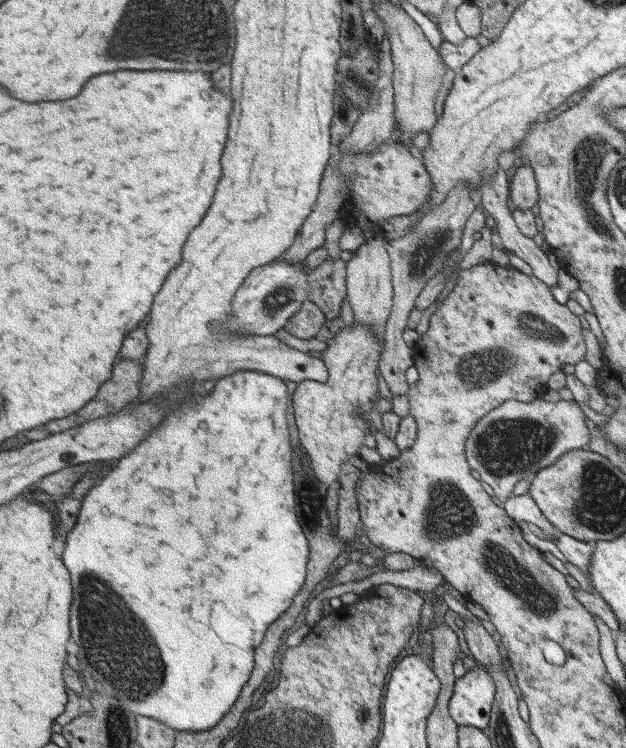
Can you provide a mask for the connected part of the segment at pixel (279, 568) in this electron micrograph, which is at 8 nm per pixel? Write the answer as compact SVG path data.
M241 370L235 374L218 378L211 396L199 402L187 402L185 408L169 416L169 420L151 430L151 436L141 442L129 456L121 458L117 468L95 486L85 502L83 516L75 530L67 536L65 564L69 564L75 588L71 624L73 642L81 648L79 660L81 670L95 678L96 690L115 696L123 707L138 715L153 718L175 728L177 731L204 731L217 726L241 696L241 691L252 678L256 665L256 648L264 641L269 628L293 606L293 601L307 583L310 543L303 532L295 512L295 484L293 484L293 446L289 430L289 406L293 396L287 392L287 380L258 370Z

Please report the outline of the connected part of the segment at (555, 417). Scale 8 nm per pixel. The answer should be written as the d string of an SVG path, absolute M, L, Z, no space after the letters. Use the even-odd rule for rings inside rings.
M507 399L480 419L477 432L469 436L469 444L464 444L464 456L469 468L478 472L479 478L491 488L491 498L499 506L519 479L531 477L537 469L553 464L559 455L581 449L589 442L585 416L573 400L521 402Z

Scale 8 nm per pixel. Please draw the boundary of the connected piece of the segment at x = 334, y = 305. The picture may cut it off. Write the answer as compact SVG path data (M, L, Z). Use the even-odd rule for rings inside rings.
M328 257L309 273L309 284L311 284L309 300L321 308L327 320L335 320L341 316L341 304L345 296L344 261L341 258L333 261L331 257Z

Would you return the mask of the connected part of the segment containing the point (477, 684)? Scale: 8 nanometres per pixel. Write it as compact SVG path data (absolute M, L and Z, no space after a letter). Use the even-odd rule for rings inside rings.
M484 666L474 668L455 679L453 693L448 702L449 716L457 725L485 730L489 724L489 711L495 702L495 681Z

